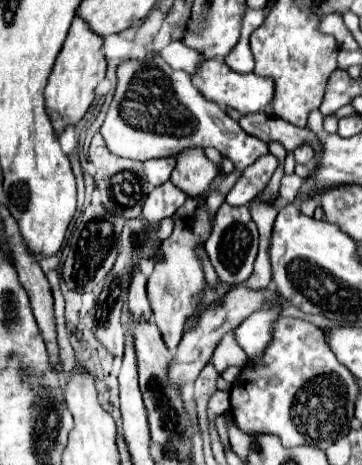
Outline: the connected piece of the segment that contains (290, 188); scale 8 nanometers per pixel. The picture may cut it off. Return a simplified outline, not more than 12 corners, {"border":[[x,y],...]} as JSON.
{"border":[[284,174],[280,196],[294,202],[302,186],[296,174]]}

